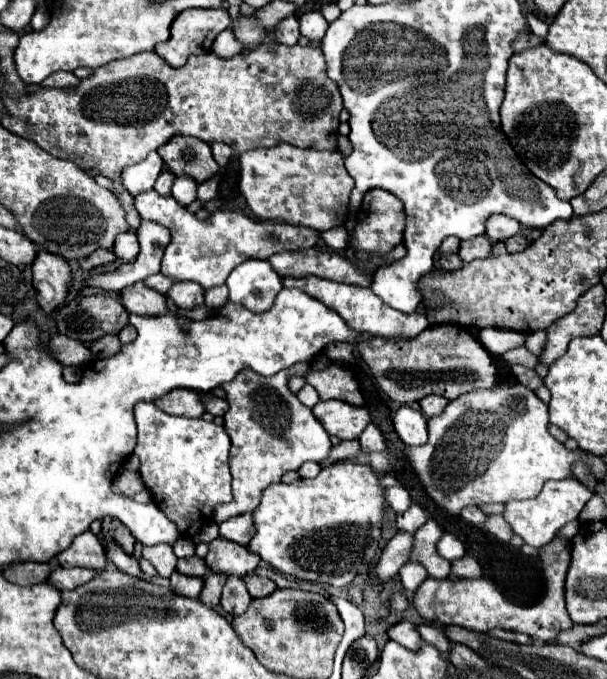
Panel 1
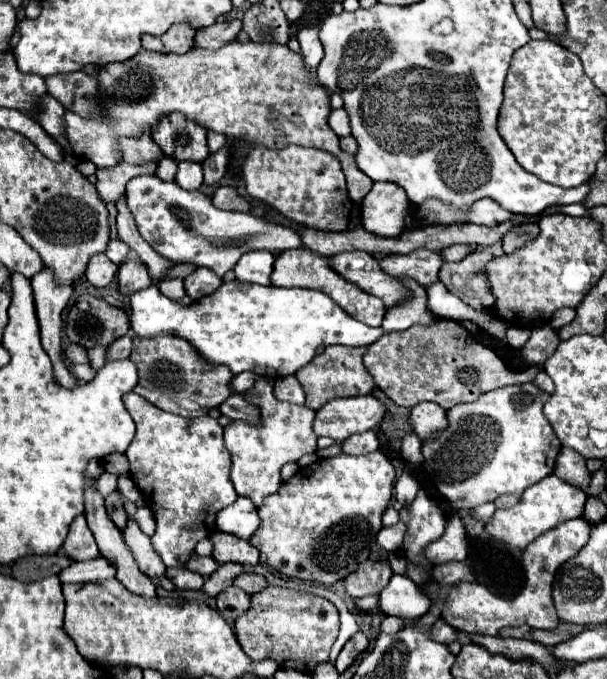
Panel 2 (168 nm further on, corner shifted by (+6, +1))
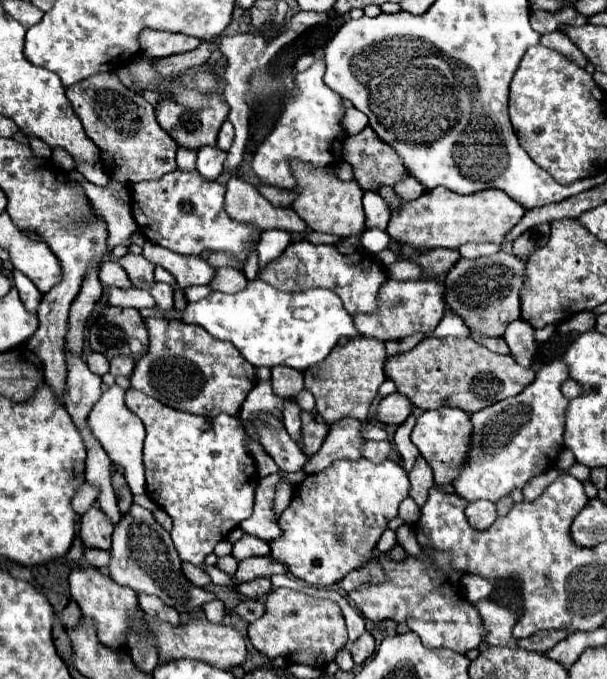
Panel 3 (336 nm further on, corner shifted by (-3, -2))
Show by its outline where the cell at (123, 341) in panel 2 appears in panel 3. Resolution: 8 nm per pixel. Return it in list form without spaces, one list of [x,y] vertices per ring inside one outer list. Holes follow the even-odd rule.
[[[115,356],[109,360],[111,362],[111,374],[113,376],[131,376],[133,372],[133,366],[135,366],[135,360],[131,356]]]

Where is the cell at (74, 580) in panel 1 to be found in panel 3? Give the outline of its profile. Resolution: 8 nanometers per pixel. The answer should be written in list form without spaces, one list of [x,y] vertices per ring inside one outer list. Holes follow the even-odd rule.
[[[137,504],[131,506],[131,510],[119,520],[113,532],[113,546],[111,546],[111,562],[107,566],[109,576],[113,582],[121,586],[129,586],[135,592],[155,594],[165,604],[177,608],[183,614],[193,614],[199,610],[205,602],[215,600],[213,594],[209,594],[203,588],[193,586],[181,572],[181,560],[173,548],[171,536],[167,530],[163,530],[153,514]],[[143,558],[143,564],[141,564]]]

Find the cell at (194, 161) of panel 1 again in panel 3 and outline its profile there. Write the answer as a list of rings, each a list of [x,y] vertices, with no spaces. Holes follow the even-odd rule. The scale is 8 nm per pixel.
[[[177,92],[173,100],[161,100],[161,104],[155,108],[159,126],[183,148],[199,150],[203,146],[215,146],[217,134],[221,124],[227,120],[229,106],[221,100],[221,96],[197,96],[197,92]]]

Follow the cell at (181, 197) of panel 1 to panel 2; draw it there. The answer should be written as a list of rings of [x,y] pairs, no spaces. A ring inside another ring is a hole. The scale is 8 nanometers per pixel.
[[[182,161],[178,163],[178,175],[176,175],[176,183],[182,189],[200,189],[202,185],[202,165],[196,165],[194,161]]]

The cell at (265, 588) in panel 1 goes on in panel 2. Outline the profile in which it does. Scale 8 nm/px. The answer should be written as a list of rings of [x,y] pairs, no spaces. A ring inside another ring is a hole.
[[[242,573],[240,577],[236,577],[234,585],[240,587],[242,591],[246,591],[248,595],[254,595],[254,593],[262,591],[268,583],[266,583],[266,579],[264,579],[262,575],[256,575],[256,573]]]

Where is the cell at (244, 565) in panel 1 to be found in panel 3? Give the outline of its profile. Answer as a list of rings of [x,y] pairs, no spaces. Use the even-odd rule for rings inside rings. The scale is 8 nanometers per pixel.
[[[243,534],[243,538],[233,544],[233,556],[237,560],[245,560],[253,556],[267,556],[267,554],[269,554],[269,542],[249,536],[249,534]]]

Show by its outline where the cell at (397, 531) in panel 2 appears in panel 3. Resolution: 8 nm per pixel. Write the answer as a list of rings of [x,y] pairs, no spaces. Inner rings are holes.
[[[387,528],[387,530],[383,532],[383,536],[381,536],[381,540],[377,542],[377,548],[379,548],[381,552],[387,552],[387,550],[393,548],[395,544],[397,544],[397,534],[395,534],[393,530]]]

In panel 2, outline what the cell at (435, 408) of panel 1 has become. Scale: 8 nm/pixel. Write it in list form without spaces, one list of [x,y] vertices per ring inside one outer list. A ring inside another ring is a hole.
[[[418,403],[410,409],[408,425],[414,435],[420,437],[420,441],[432,439],[438,431],[444,431],[448,427],[446,423],[446,411],[436,403]]]

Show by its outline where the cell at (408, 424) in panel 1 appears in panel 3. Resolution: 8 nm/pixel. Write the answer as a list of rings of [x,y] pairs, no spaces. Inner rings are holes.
[[[419,456],[419,458],[415,460],[413,470],[409,472],[409,480],[411,480],[409,496],[411,496],[419,506],[423,506],[425,500],[427,500],[429,488],[435,484],[435,482],[433,482],[433,470],[431,470],[431,466],[427,464],[427,460],[425,460],[423,456]]]

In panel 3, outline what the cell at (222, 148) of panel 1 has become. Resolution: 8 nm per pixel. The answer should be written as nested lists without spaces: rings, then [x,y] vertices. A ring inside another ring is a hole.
[[[225,120],[223,122],[223,126],[221,126],[221,130],[219,130],[219,138],[217,138],[217,146],[221,148],[221,150],[229,150],[231,148],[231,142],[233,142],[233,126],[229,124],[229,120]]]

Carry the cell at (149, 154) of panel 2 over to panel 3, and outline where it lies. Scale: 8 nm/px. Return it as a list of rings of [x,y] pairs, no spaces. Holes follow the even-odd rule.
[[[99,72],[65,88],[65,94],[77,112],[85,134],[99,146],[105,174],[131,186],[141,180],[157,180],[177,168],[177,144],[155,120],[155,108],[137,92],[129,90],[115,72]]]

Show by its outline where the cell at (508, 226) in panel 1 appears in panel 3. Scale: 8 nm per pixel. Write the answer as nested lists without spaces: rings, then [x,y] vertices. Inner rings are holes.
[[[435,188],[433,192],[425,192],[413,204],[393,212],[387,234],[397,242],[405,242],[415,248],[459,248],[467,242],[501,244],[503,236],[523,218],[523,214],[525,208],[501,190],[489,188],[485,192],[461,196],[447,188]]]

